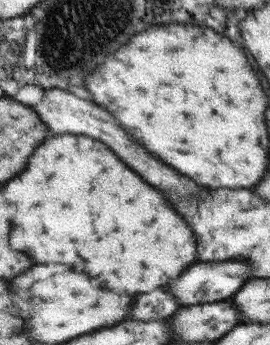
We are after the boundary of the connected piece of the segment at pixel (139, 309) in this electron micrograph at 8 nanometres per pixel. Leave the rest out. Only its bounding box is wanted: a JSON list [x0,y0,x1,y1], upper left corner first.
[126,287,182,322]

